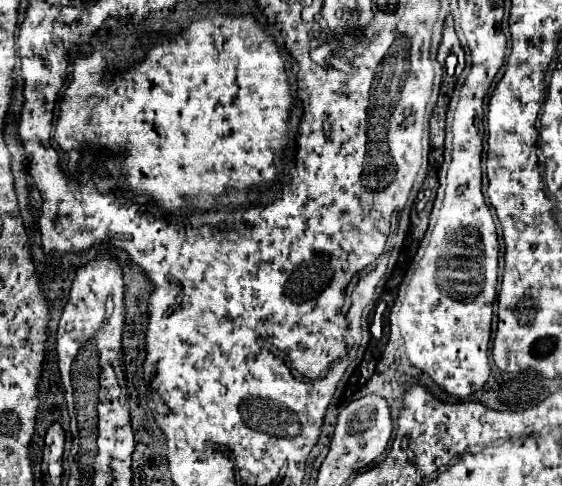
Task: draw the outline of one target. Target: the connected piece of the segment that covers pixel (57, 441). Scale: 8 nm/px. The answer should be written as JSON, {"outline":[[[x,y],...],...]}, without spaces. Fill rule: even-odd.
{"outline":[[[52,423],[46,431],[46,439],[44,439],[44,447],[48,449],[64,449],[64,429],[60,427],[60,423]]]}

